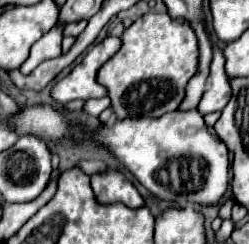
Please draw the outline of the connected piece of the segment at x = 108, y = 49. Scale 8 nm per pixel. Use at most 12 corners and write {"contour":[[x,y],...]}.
{"contour":[[119,37],[93,45],[53,89],[57,103],[107,95],[97,69],[121,47]]}

